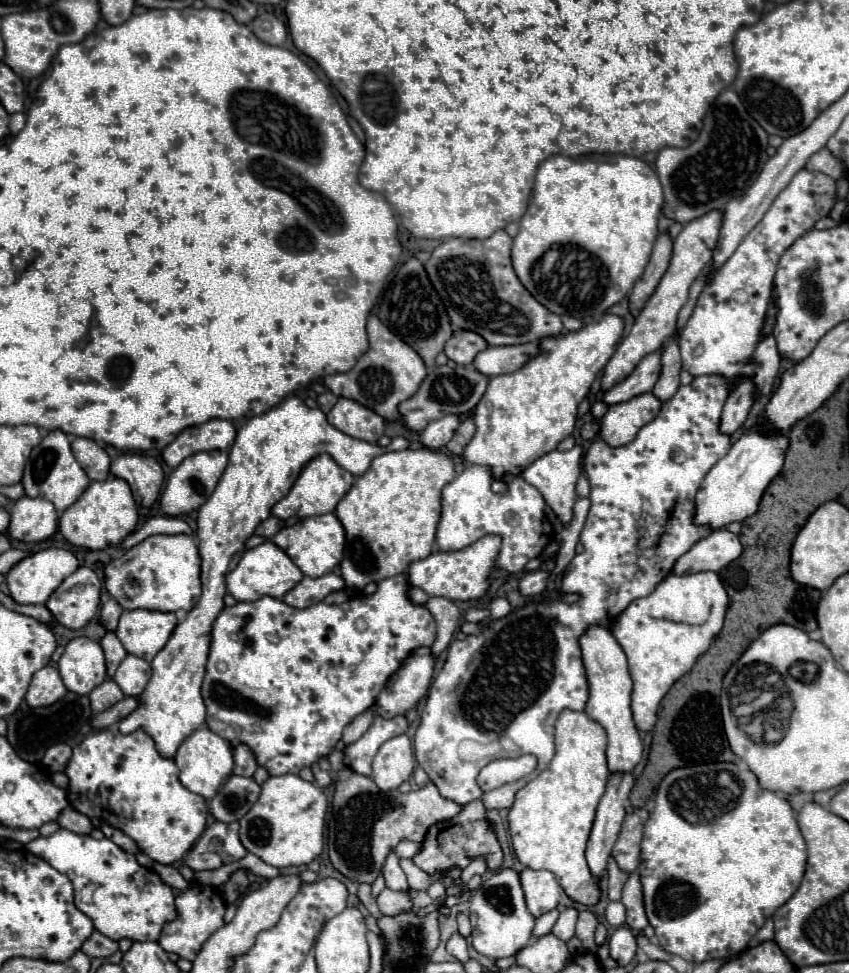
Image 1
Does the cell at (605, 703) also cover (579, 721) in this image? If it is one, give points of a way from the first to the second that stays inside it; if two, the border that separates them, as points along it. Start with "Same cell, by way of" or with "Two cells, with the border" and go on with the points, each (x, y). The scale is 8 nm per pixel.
Two cells, with the border (584, 711), (591, 720), (600, 724), (607, 733), (606, 757), (610, 773)

